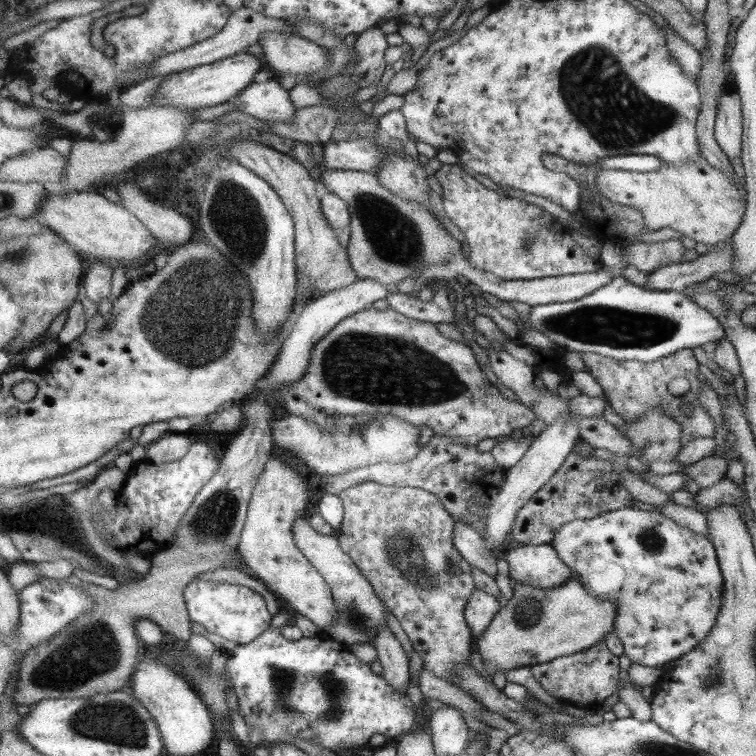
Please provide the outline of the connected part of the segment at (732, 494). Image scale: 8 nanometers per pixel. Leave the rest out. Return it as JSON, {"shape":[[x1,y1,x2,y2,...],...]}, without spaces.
{"shape":[[724,476,718,483,708,488,700,488,694,494,694,508,698,508,700,511,707,513,708,508,710,510,716,508,716,506,722,506,722,504,740,505,740,502,742,502,742,494,744,494,744,487,740,489,740,485]]}

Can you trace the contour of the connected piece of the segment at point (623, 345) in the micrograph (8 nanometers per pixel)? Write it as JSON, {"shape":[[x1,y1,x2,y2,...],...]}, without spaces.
{"shape":[[622,276,614,277,612,282,584,296,584,299,535,305,524,323,544,333,566,351,595,352,618,360,647,363,682,349,701,347,708,342,717,343,726,337,722,323,711,312,697,306,690,297,676,291,646,290]]}

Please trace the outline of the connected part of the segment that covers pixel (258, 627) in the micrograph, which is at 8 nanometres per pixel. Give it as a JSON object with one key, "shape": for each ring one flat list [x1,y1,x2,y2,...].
{"shape":[[196,579,188,588,183,589,183,597,190,620,204,625,207,632,219,634,226,640,234,640,239,645,252,642,270,626,272,615,266,600,262,594,247,586]]}

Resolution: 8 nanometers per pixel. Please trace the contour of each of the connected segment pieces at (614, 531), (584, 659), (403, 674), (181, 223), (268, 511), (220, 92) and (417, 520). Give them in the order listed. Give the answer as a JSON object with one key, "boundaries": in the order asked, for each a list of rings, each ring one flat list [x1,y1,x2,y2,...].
{"boundaries":[[[626,507,590,519,571,520,554,532,551,545,574,575,580,575,588,593,616,601,618,614,613,632,622,641,624,654,632,663,662,668,698,645,716,623,722,607,724,578,712,540,680,526,660,512]],[[596,642,594,646,570,656,560,656,550,662,530,665,534,678,542,688,561,701,579,703,593,712,612,694,620,684,620,665,618,656,612,654,606,642]],[[384,624,378,628,378,636,373,646,377,650,378,662,383,666,383,676,388,684,400,692,406,694,406,688,410,684,409,658,396,635]],[[124,180,114,184,113,188,121,197,118,204,130,209,167,249,182,246,192,240,192,232,196,229,192,224,194,221,180,214,178,210,162,208,150,201,146,191,134,181]],[[270,457,260,478,254,485,254,492,250,497,247,518,240,536,237,550,241,564,245,571,266,585,272,593,280,597,290,610,294,610,302,617,310,619,323,633,330,623,334,623,334,619,338,617,338,608,334,602,330,586,324,577,318,572,318,569,312,565,302,554,302,551,296,547,294,535,292,535,292,524,296,518,304,518,306,516,306,508,308,508,308,477,302,476,293,470,286,462,280,458]],[[244,52,216,60,212,64,172,73,160,84,160,88,154,96,154,104,186,106,186,108,201,111,204,107,228,103,228,100,234,100,240,94,240,90,244,90,248,84,252,84,254,74,262,71,264,63,262,58]],[[364,481,338,495,345,510,341,526,336,530,340,548,370,581,387,610,398,619,412,642,413,650,420,654,423,666,454,685,460,664,470,664,468,656,474,652,475,636,466,623,465,606,469,596,477,589,472,578,472,566,458,552,452,538,456,519,436,495,423,488,384,486]]]}

